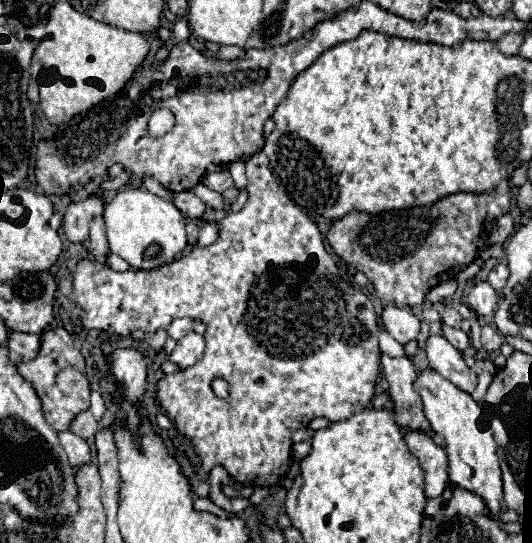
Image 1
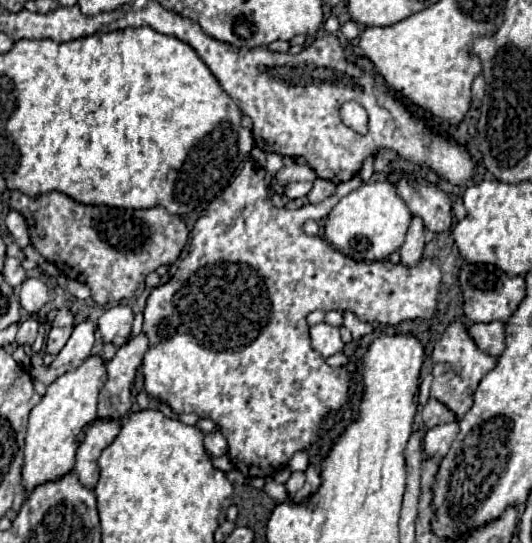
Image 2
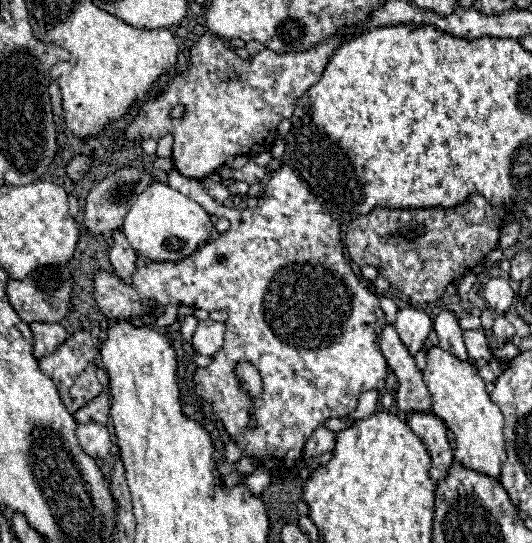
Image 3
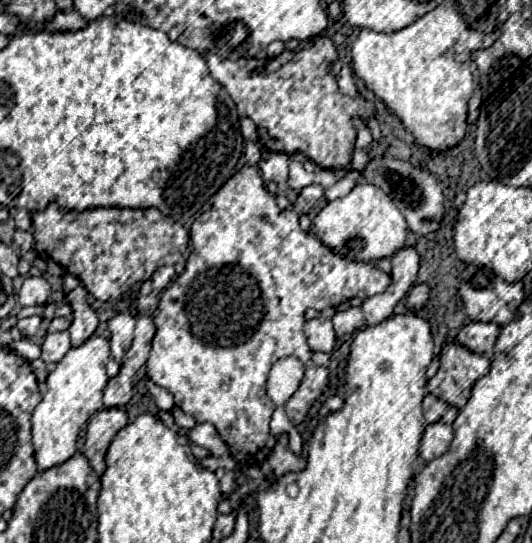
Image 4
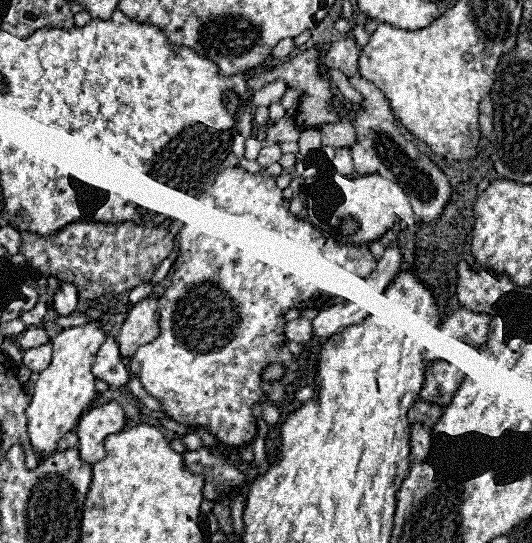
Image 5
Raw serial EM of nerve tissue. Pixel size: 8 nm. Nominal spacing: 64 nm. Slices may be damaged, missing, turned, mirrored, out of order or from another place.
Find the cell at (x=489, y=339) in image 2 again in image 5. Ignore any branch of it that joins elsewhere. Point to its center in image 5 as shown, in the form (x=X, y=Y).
(x=461, y=326)

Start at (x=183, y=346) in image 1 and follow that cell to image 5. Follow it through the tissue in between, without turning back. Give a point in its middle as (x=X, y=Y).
(x=298, y=331)

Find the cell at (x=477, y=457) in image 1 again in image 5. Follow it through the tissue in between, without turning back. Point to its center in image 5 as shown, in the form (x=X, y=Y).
(x=64, y=390)

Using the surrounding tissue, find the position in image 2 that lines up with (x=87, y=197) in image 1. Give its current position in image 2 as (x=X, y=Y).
(x=427, y=188)

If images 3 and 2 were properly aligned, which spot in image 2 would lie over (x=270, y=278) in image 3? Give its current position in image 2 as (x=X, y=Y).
(x=261, y=278)

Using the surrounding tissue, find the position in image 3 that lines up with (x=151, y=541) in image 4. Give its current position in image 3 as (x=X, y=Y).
(x=380, y=541)

